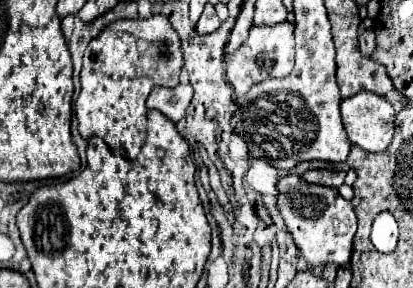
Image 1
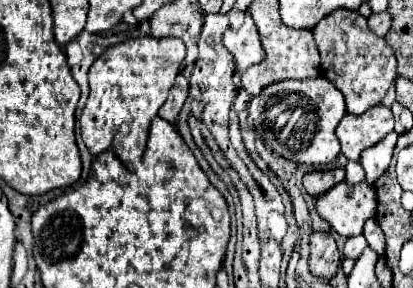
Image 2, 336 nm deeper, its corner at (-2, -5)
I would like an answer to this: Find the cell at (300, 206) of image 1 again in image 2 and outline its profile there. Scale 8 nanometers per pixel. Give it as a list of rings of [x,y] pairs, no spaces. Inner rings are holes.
[[[342,181],[318,197],[316,209],[338,235],[360,235],[366,219],[376,215],[376,189],[366,181],[356,185]]]

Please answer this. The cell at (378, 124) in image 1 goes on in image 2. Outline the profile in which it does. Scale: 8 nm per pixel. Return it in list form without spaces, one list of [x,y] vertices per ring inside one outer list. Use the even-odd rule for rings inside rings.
[[[376,105],[362,115],[346,113],[340,125],[336,127],[336,135],[340,139],[342,153],[352,161],[360,161],[362,151],[376,145],[392,129],[394,129],[392,111],[384,105]]]

